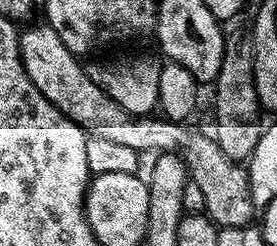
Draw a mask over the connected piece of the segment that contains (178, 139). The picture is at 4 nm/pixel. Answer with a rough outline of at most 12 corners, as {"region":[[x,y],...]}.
{"region":[[48,23],[19,33],[31,83],[92,137],[179,151],[223,229],[254,224],[249,170],[217,140],[130,115]]}

